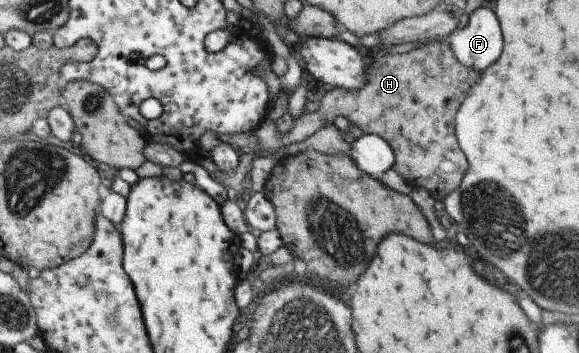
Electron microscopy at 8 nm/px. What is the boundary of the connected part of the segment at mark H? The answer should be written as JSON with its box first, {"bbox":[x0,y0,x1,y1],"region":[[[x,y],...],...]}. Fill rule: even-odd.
{"bbox":[252,40,478,202],"region":[[[432,40],[422,42],[405,53],[376,56],[365,77],[367,80],[359,88],[353,90],[333,88],[327,91],[316,106],[307,108],[304,113],[293,120],[293,126],[287,132],[279,132],[272,125],[270,117],[266,115],[252,131],[256,136],[258,149],[271,151],[290,145],[290,143],[300,143],[320,127],[332,125],[333,117],[340,115],[350,120],[364,134],[376,134],[386,141],[393,151],[391,169],[400,174],[411,187],[424,187],[432,198],[437,202],[441,201],[460,183],[466,171],[467,159],[457,144],[454,118],[469,87],[472,87],[478,79],[478,71],[462,65],[455,58],[446,40]]]}

